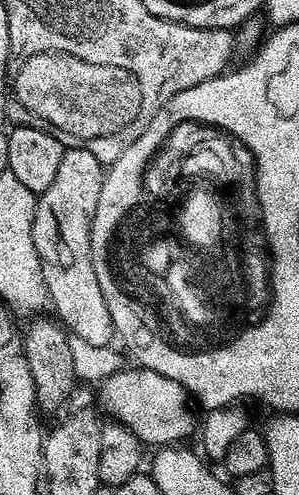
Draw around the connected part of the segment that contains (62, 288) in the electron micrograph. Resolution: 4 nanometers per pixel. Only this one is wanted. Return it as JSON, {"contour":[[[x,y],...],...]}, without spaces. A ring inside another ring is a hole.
{"contour":[[[78,147],[66,149],[49,190],[38,193],[33,218],[33,246],[41,262],[50,307],[55,307],[54,315],[61,321],[63,328],[74,339],[89,342],[89,346],[108,346],[116,339],[113,318],[109,314],[109,306],[105,306],[105,294],[101,294],[101,286],[93,270],[91,253],[91,219],[93,210],[97,210],[97,198],[101,195],[104,171],[104,161],[89,154],[89,150]]]}

